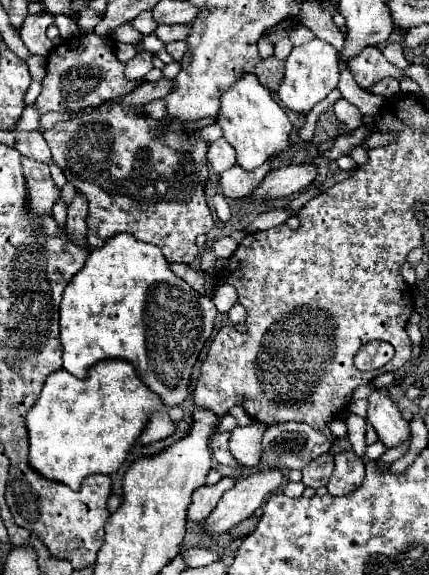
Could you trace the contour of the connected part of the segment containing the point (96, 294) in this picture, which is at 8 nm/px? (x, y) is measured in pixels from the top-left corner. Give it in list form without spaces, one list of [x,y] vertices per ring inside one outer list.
[[[117,234],[99,250],[91,250],[83,270],[75,274],[75,278],[67,284],[61,300],[61,344],[63,344],[63,368],[77,376],[87,378],[87,372],[101,360],[125,360],[135,366],[137,376],[155,392],[163,408],[155,410],[137,438],[137,444],[153,444],[175,434],[177,424],[169,418],[167,408],[179,406],[189,396],[191,386],[191,372],[205,342],[211,338],[215,328],[217,308],[213,300],[205,294],[191,290],[183,280],[179,280],[167,260],[163,258],[161,250],[153,244],[139,242],[131,238],[131,234]]]

